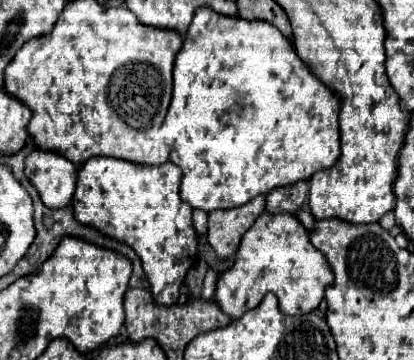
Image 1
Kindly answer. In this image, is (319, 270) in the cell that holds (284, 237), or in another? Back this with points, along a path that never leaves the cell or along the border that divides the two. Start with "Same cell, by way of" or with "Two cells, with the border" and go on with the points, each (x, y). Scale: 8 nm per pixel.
Same cell, by way of (286, 254), (303, 260)

